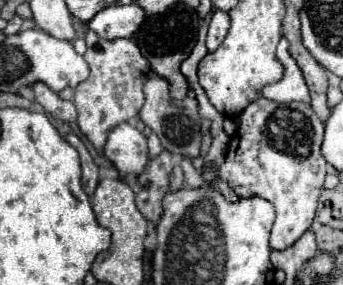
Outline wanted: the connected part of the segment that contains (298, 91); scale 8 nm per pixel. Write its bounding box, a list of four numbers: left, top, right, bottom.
[261,39,309,103]

